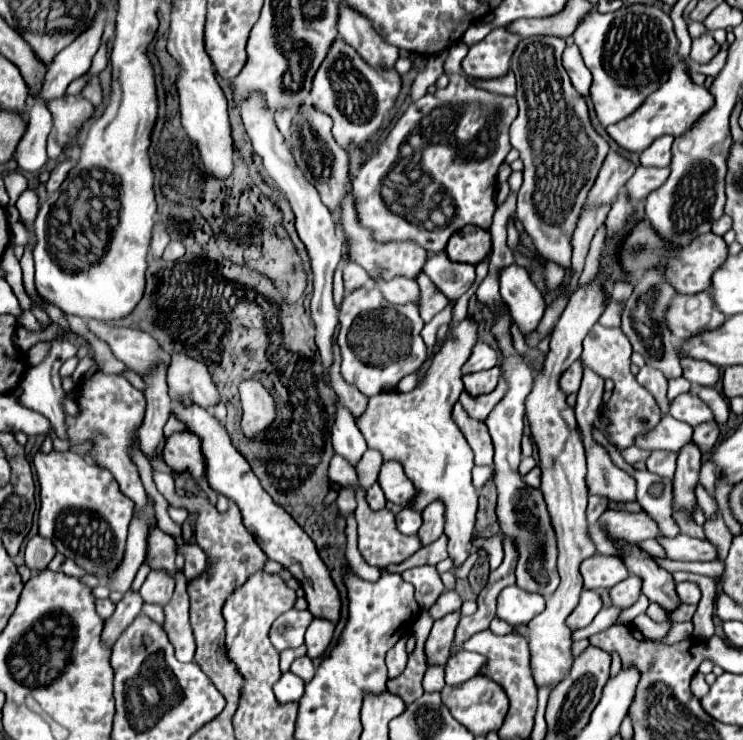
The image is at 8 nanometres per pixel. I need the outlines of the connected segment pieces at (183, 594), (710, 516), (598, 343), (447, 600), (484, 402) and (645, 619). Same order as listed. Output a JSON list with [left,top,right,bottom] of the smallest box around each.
[[163,572,195,663],[695,484,717,520],[581,324,661,450],[429,592,463,620],[459,376,507,420],[633,614,667,640]]

